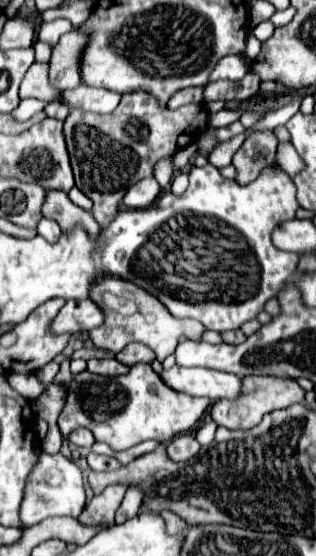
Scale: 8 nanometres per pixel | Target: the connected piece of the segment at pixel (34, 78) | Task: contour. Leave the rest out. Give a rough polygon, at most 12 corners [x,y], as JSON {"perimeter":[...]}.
{"perimeter":[[34,62],[20,84],[20,99],[48,102],[62,90],[48,84],[48,64]]}

